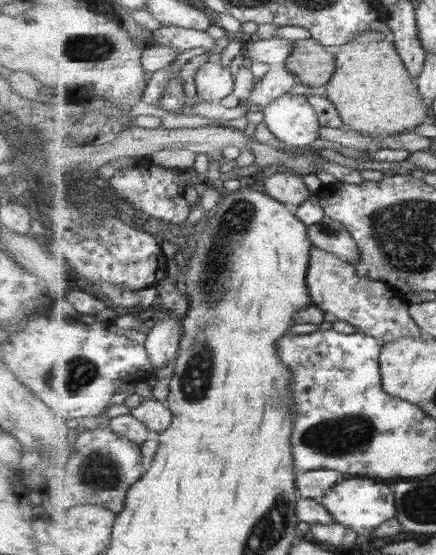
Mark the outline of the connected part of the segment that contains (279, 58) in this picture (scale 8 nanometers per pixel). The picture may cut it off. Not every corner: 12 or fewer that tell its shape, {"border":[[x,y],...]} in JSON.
{"border":[[255,39],[241,49],[246,61],[285,65],[294,40]]}

